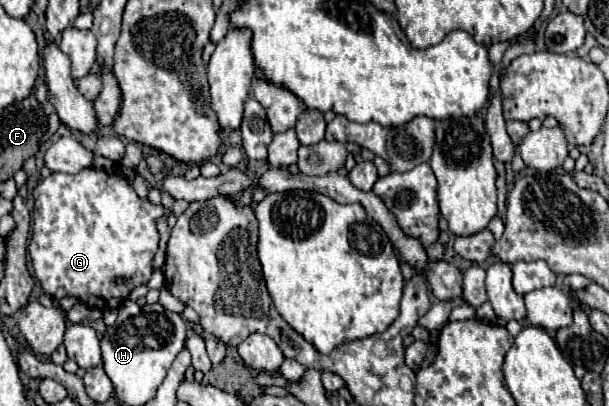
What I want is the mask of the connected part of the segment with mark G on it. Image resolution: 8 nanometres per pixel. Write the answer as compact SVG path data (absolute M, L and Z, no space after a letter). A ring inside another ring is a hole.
M87 167L75 175L69 173L51 173L49 177L43 177L37 187L33 189L33 197L35 197L35 213L33 213L33 229L31 229L31 243L29 243L29 255L31 255L31 263L33 263L33 271L37 281L41 283L41 289L51 295L53 299L63 299L63 297L73 297L81 303L85 303L87 307L97 307L97 309L117 309L131 293L131 289L135 289L137 285L145 285L153 273L151 269L151 261L155 251L159 249L159 231L157 231L157 217L163 215L163 205L153 205L149 199L139 199L139 195L135 193L135 189L131 187L131 183L119 175L117 171L105 171L105 169L95 169L95 167ZM115 277L129 277L129 283L123 285L115 285L113 279Z

